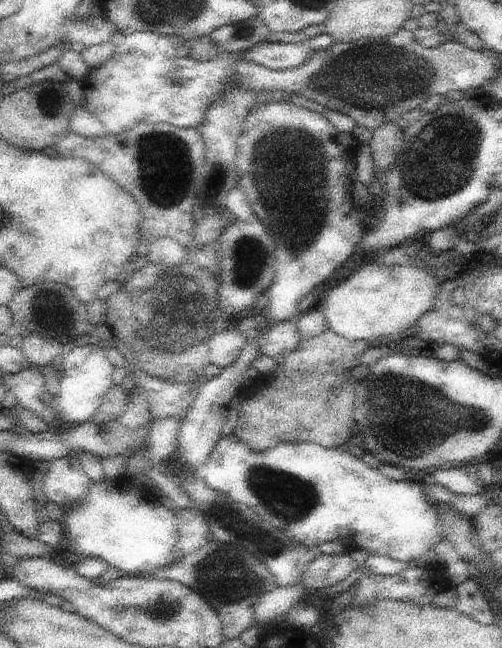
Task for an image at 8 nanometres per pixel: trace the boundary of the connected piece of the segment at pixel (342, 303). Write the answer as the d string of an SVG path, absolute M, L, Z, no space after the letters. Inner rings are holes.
M373 260L365 262L364 266L340 284L338 283L332 290L323 290L320 309L326 317L329 328L344 338L363 341L386 339L394 334L402 334L404 330L414 326L426 312L430 312L440 292L440 286L440 280L435 274L430 274L426 268L387 265Z

